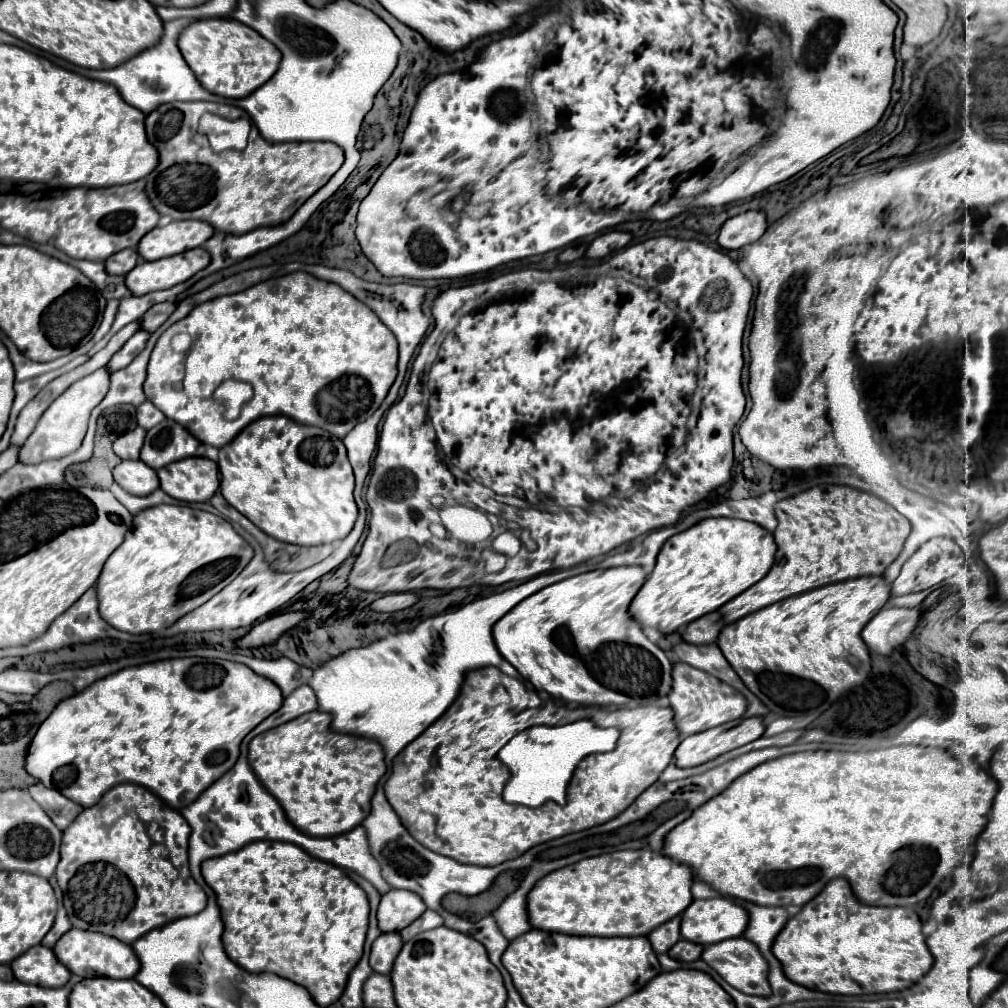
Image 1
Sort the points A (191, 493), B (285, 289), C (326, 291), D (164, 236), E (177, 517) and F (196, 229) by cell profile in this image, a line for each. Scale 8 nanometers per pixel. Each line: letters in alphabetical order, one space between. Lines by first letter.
A
B C
D F
E

